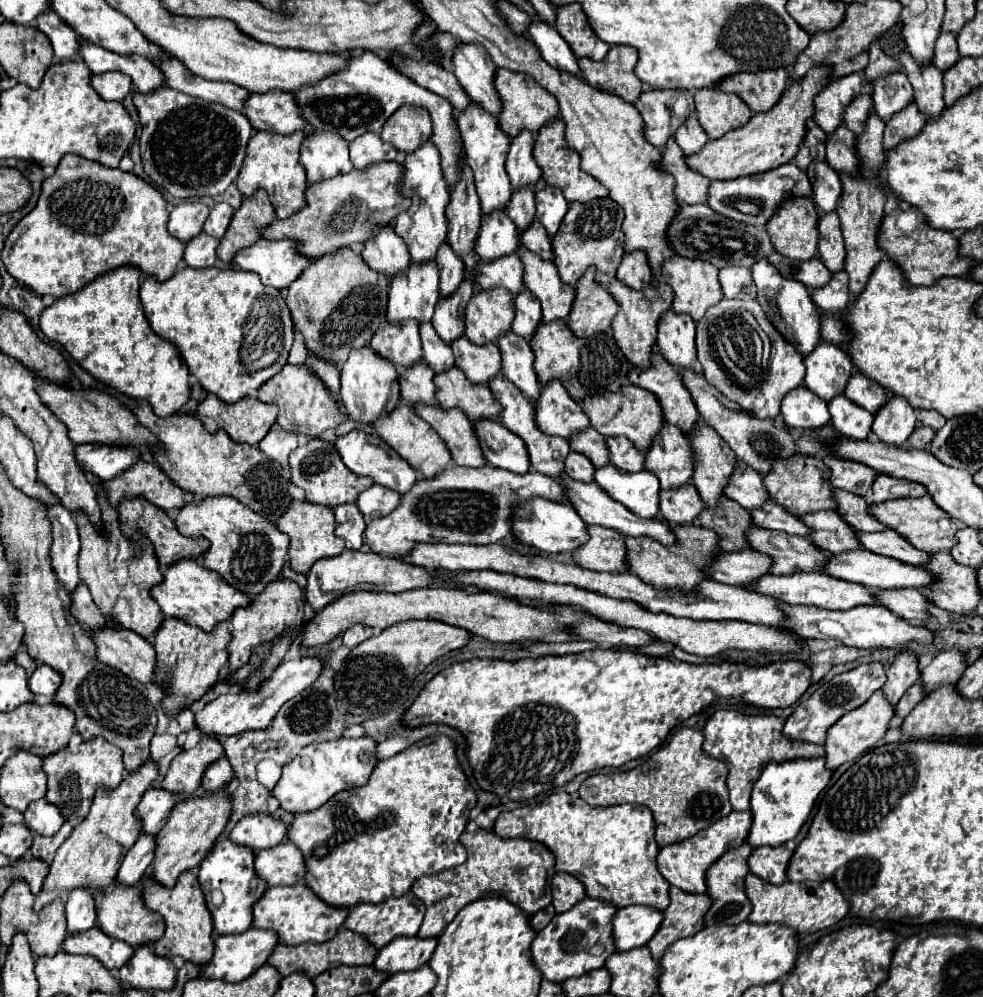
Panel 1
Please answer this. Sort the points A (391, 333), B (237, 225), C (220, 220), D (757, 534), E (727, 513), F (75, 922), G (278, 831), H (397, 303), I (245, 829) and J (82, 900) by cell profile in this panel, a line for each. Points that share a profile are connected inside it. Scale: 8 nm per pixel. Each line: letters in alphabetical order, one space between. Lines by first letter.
A
B
C
D
E
F J
G I
H

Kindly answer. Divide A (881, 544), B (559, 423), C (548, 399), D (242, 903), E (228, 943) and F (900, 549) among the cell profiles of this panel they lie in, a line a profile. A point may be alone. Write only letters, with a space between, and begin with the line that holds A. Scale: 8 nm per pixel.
A F
B C
D
E

